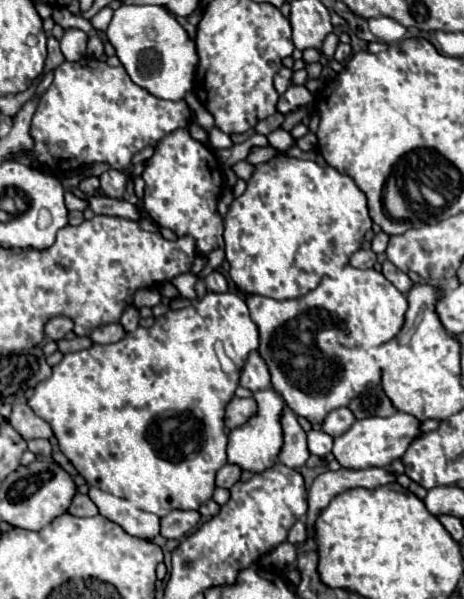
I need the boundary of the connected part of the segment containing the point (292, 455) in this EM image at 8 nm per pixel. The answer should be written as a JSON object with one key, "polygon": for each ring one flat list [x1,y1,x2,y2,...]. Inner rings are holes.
{"polygon":[[285,407,285,413,281,415,281,423,283,423,283,433,285,433,285,445,281,449,279,461,291,469,299,469,305,465,305,461,311,455,307,449,307,433,297,423,295,413,287,407]]}

